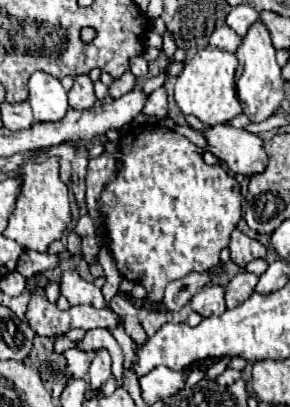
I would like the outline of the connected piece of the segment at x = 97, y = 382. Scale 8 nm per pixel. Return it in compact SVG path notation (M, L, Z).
M96 349L94 353L96 353L96 357L90 363L88 377L90 377L90 387L100 389L106 383L106 379L110 377L110 353L106 349Z

